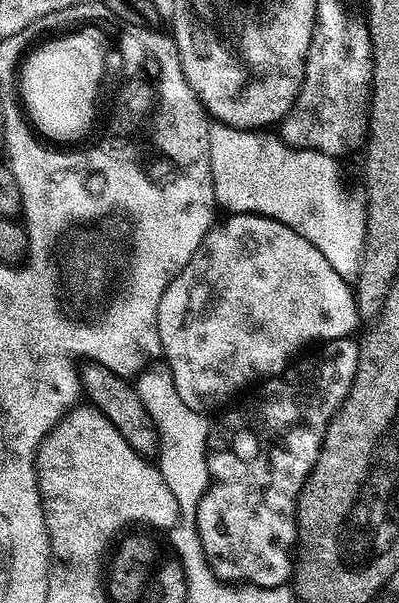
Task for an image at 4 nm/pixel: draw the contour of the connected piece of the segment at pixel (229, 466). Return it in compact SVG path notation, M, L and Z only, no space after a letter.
M355 337L335 338L323 343L319 348L313 349L313 354L305 353L299 360L293 361L287 370L274 378L261 381L256 394L256 403L251 406L244 402L236 406L220 423L213 425L208 432L208 472L215 481L209 485L208 491L200 495L196 503L196 534L200 537L200 548L208 569L224 584L247 584L249 586L283 586L291 579L294 565L293 550L296 545L296 498L300 495L300 489L308 474L314 468L318 460L320 445L324 439L324 433L328 422L336 414L336 409L346 400L350 392L350 384L354 380L354 372L358 372L358 360L360 359L360 342Z

